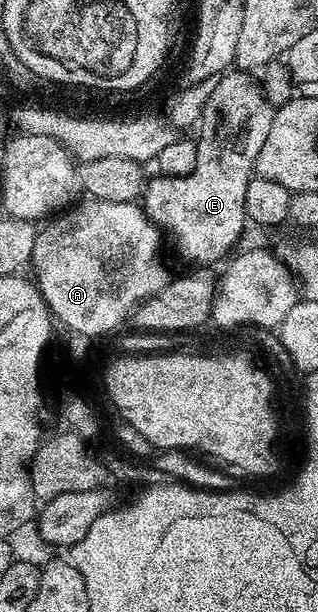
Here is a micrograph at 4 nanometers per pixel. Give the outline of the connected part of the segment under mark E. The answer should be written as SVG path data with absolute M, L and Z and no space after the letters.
M240 69L224 72L216 80L211 97L205 102L199 124L201 139L196 140L197 164L193 172L181 178L153 177L146 182L143 194L145 213L157 227L166 232L173 231L182 255L197 263L193 265L213 265L209 263L223 258L233 246L237 247L242 242L247 231L243 199L249 180L255 175L259 149L263 149L263 141L267 141L267 133L271 133L274 110L261 92L261 84L250 72Z

